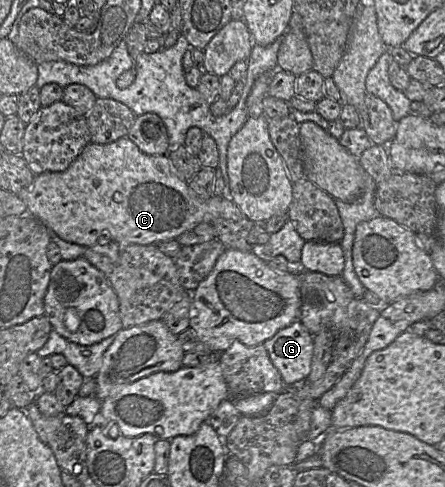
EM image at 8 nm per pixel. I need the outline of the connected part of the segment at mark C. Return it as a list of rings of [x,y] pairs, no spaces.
[[[126,136],[109,144],[88,143],[65,171],[35,175],[32,184],[18,197],[26,204],[27,214],[37,218],[49,231],[64,241],[83,247],[109,242],[154,245],[176,240],[202,222],[212,222],[218,218],[239,221],[245,217],[233,200],[223,196],[200,198],[188,182],[172,172],[168,155],[145,154]]]

